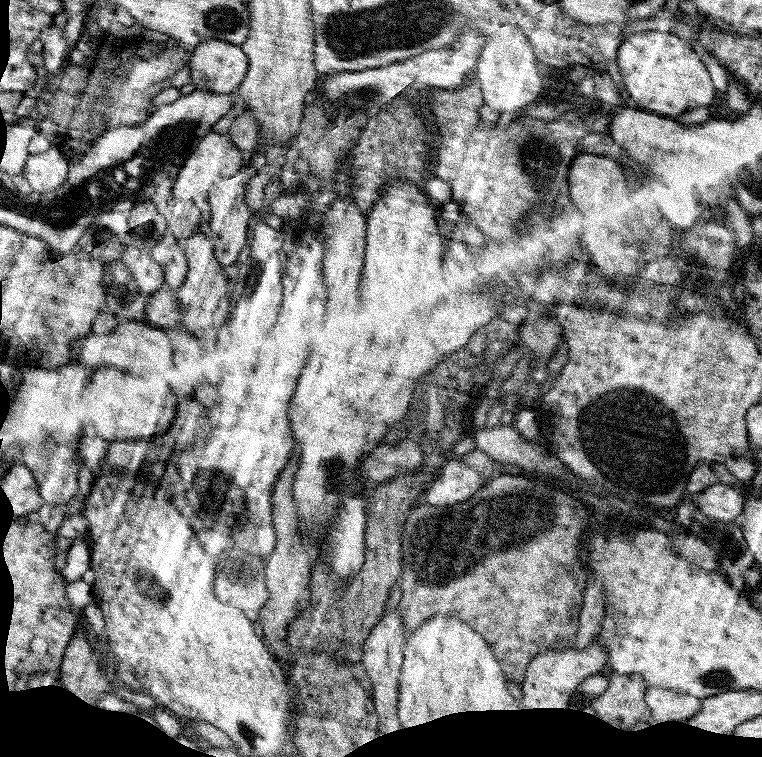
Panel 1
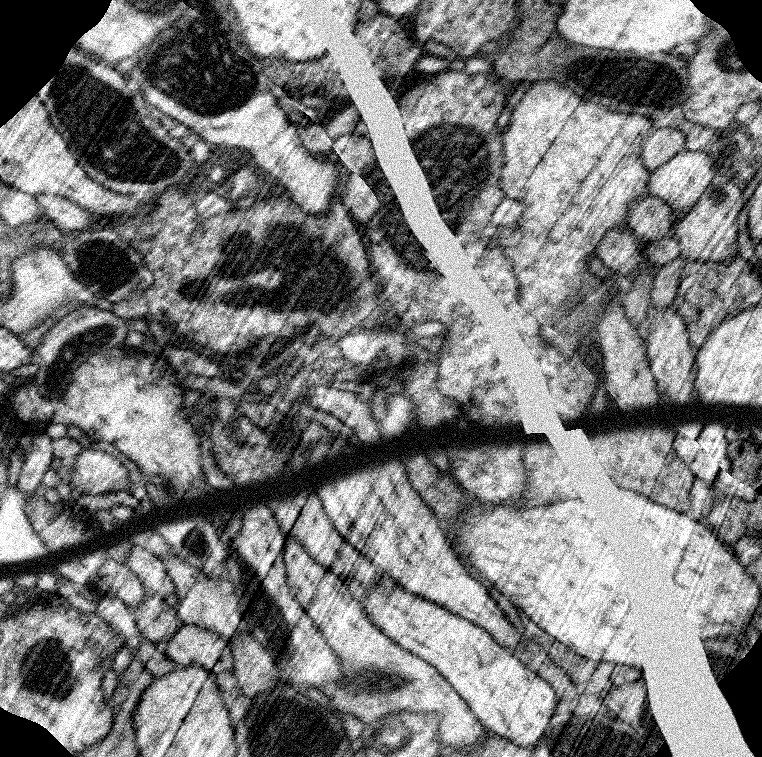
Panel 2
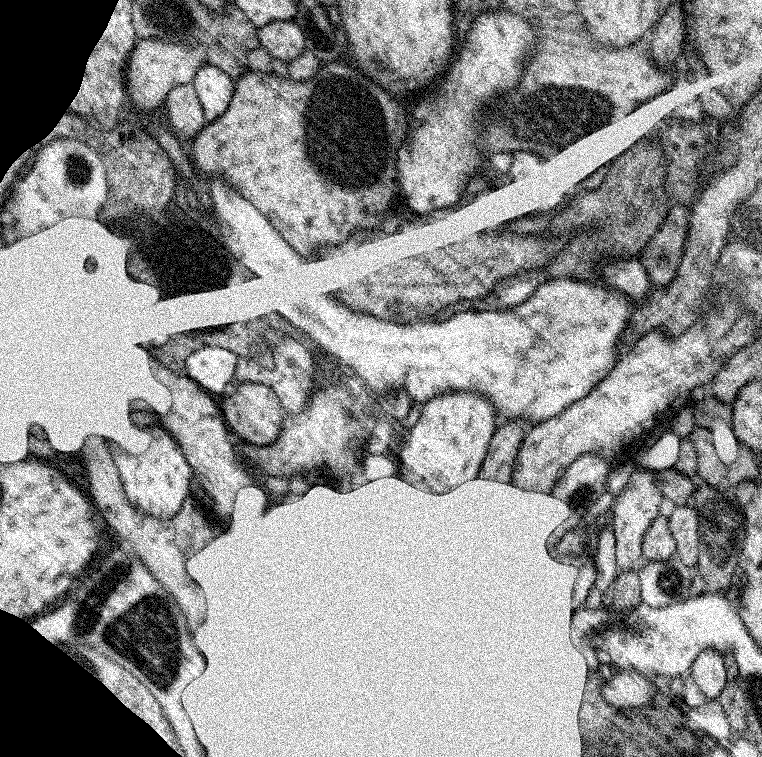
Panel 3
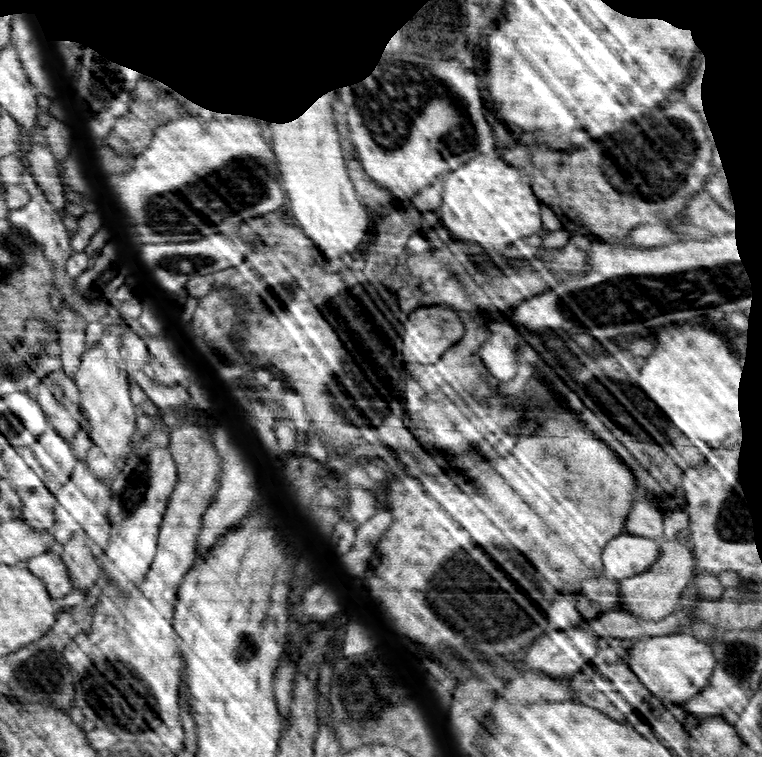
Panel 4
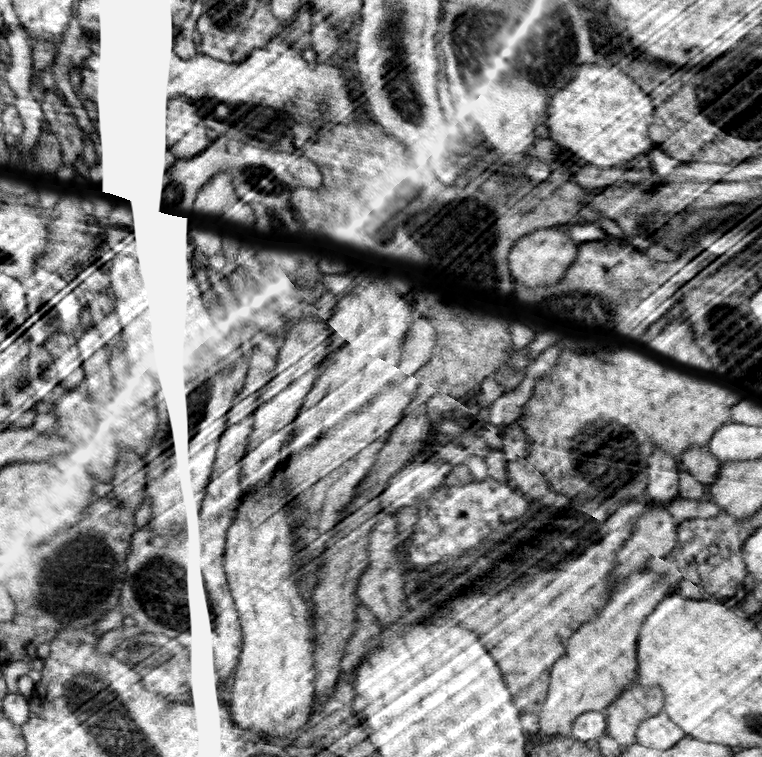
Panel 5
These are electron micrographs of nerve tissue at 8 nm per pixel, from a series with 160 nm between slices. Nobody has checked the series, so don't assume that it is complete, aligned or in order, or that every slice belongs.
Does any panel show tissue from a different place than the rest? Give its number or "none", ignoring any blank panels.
none

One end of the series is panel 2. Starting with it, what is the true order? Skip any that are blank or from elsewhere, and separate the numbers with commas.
2, 5, 4, 1, 3

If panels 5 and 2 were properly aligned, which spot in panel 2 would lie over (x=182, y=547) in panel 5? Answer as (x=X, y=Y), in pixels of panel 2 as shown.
(x=332, y=639)

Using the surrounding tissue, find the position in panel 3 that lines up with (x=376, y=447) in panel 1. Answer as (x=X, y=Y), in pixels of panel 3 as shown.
(x=581, y=275)

